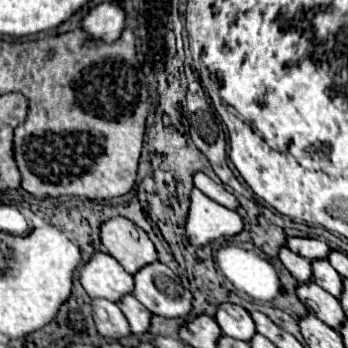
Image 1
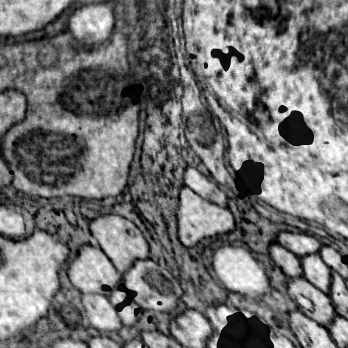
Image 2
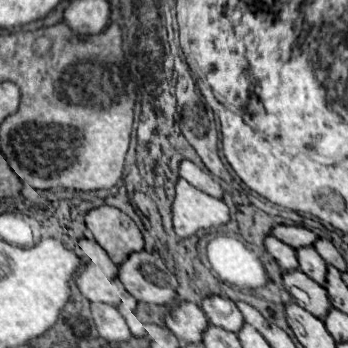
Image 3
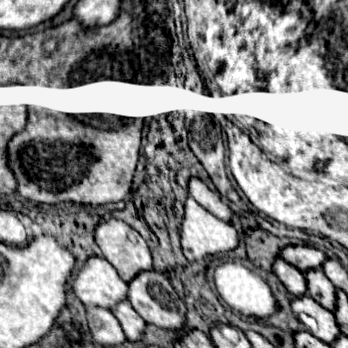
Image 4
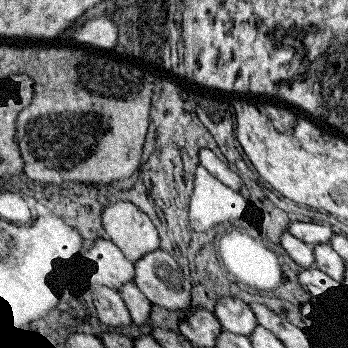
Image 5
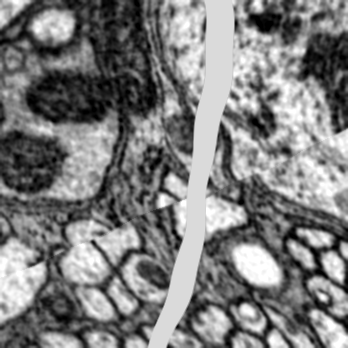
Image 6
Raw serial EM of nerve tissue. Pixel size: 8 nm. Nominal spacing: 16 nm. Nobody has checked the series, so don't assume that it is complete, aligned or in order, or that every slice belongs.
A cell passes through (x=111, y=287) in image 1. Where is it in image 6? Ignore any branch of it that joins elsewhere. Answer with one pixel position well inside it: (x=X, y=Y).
(x=82, y=263)

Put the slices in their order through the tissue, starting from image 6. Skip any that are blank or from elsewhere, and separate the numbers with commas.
6, 2, 3, 4, 5, 1

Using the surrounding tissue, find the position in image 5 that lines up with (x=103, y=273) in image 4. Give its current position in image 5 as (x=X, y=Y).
(x=107, y=254)

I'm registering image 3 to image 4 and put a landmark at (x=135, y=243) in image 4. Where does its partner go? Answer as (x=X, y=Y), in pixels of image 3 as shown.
(x=128, y=228)

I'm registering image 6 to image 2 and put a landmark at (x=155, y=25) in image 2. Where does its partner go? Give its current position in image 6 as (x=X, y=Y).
(x=127, y=29)

